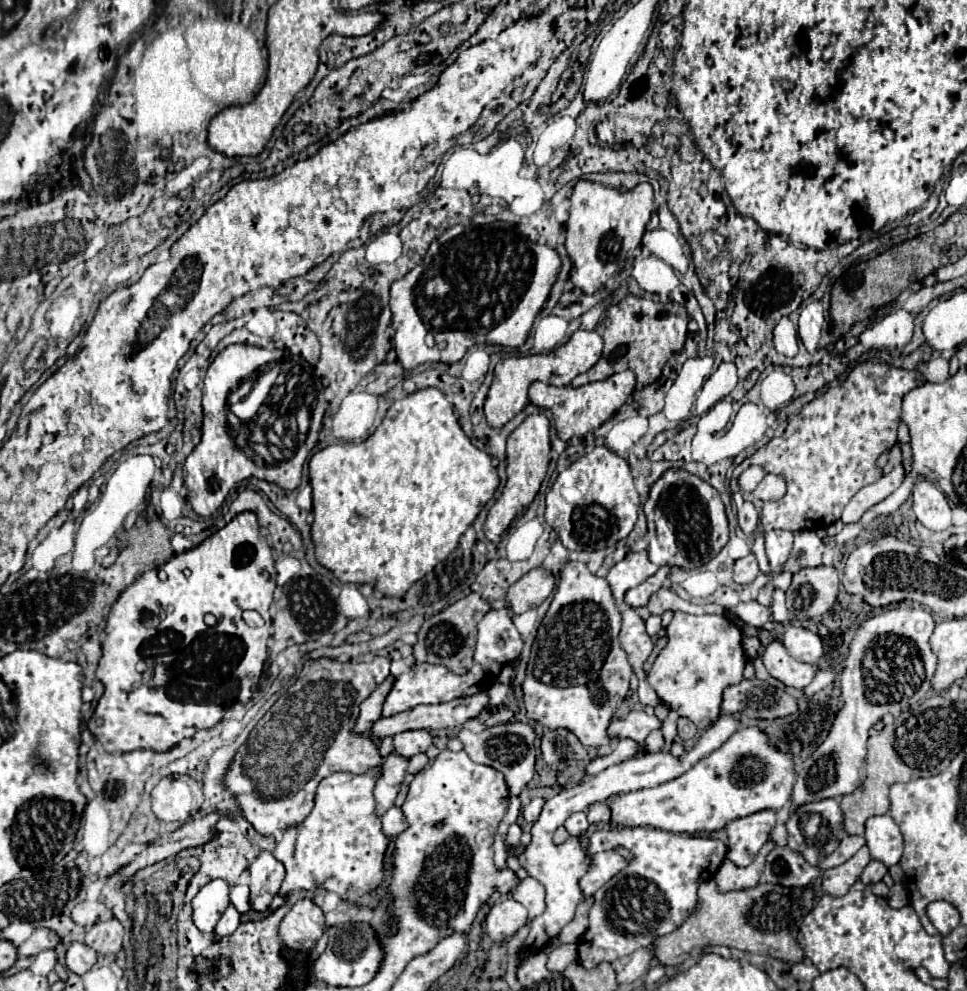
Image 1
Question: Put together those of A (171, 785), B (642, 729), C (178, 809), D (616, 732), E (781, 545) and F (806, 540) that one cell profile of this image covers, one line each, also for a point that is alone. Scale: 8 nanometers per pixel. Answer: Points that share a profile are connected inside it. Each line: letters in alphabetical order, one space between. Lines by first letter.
A C
B D
E
F

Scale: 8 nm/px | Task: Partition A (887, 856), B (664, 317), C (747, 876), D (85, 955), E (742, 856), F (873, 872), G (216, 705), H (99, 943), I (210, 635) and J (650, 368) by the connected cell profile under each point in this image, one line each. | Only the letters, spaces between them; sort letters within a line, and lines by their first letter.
A
B J
C
D
E
F
G I
H

